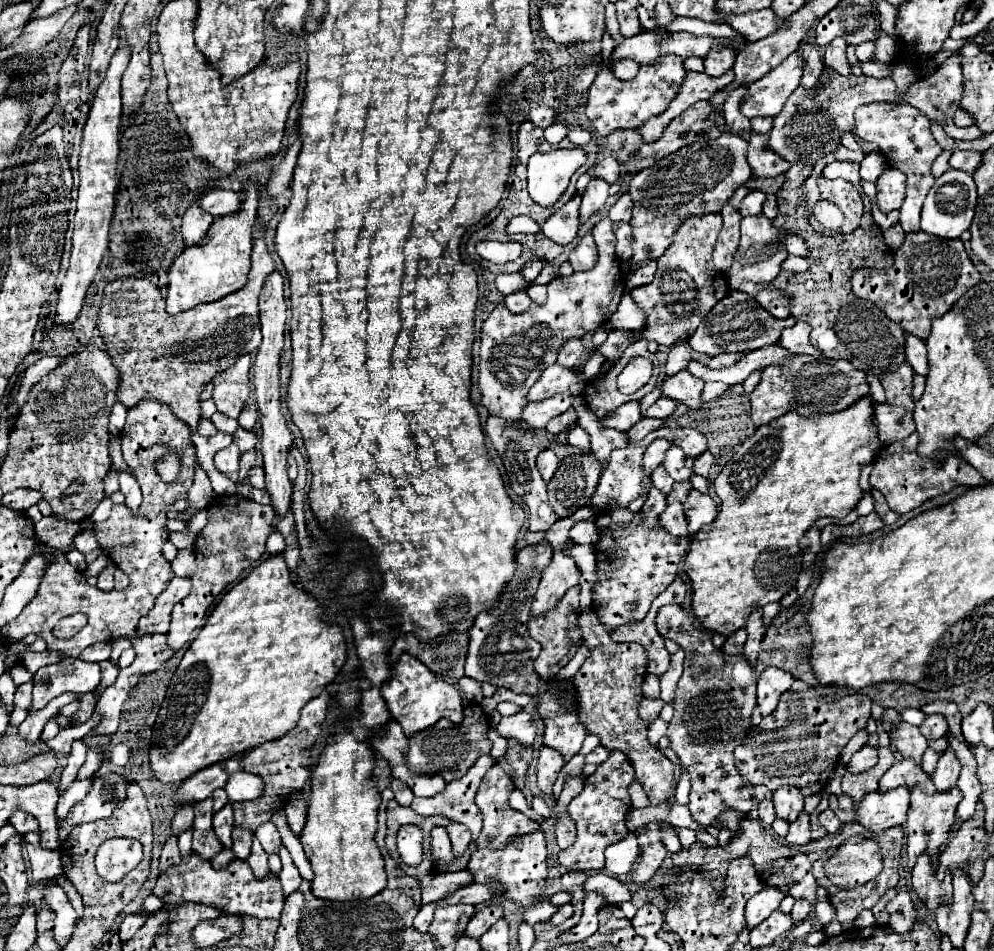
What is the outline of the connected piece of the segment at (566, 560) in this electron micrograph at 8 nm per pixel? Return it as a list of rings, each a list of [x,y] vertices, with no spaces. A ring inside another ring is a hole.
[[[560,535],[550,543],[554,547],[554,557],[552,563],[542,571],[540,587],[532,601],[532,615],[548,613],[560,601],[560,597],[580,581],[580,569],[576,567],[574,559],[562,553],[562,549],[566,547],[566,539]]]

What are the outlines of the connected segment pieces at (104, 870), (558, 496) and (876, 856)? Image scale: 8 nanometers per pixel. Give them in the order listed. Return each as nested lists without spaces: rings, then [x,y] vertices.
[[[108,839],[96,852],[96,871],[108,883],[116,883],[140,863],[140,853],[142,845],[134,839]]]
[[[578,453],[562,459],[558,465],[554,477],[548,481],[548,501],[558,517],[570,517],[580,507],[586,507],[590,503],[590,497],[600,481],[602,475],[602,465],[592,453]]]
[[[860,835],[852,837],[834,849],[824,871],[838,889],[854,889],[854,885],[866,883],[882,871],[880,845]]]

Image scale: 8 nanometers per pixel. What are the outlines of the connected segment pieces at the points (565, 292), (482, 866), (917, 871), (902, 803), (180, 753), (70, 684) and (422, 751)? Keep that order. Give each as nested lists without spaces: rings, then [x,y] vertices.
[[[604,217],[598,221],[592,229],[596,247],[598,247],[598,263],[590,271],[572,273],[568,277],[556,277],[548,283],[548,301],[544,305],[530,305],[524,313],[512,313],[508,311],[506,303],[498,303],[494,311],[488,315],[488,319],[482,323],[480,331],[480,375],[478,375],[478,389],[480,389],[480,403],[488,409],[490,415],[498,415],[508,421],[520,421],[522,409],[526,407],[526,393],[536,383],[540,373],[556,361],[558,349],[562,343],[566,343],[570,337],[584,337],[586,333],[596,331],[600,325],[604,325],[612,313],[616,311],[620,297],[624,293],[624,275],[620,277],[620,259],[614,253],[614,231],[612,221]]]
[[[538,829],[530,835],[518,837],[514,843],[502,847],[502,849],[482,849],[482,851],[474,851],[470,861],[468,861],[468,871],[474,875],[476,881],[484,881],[484,879],[498,879],[504,885],[504,895],[522,903],[524,907],[524,919],[526,923],[530,923],[532,927],[536,923],[544,923],[548,921],[559,906],[550,905],[548,899],[540,899],[544,895],[544,879],[548,877],[547,871],[547,848],[544,833]]]
[[[924,853],[922,857],[918,857],[912,869],[912,887],[928,909],[936,909],[940,903],[944,903],[944,899],[950,899],[948,895],[952,891],[952,877],[950,873],[944,873],[944,879],[940,881],[930,855]]]
[[[898,787],[890,791],[874,791],[862,799],[854,821],[878,833],[894,825],[904,825],[908,807],[910,807],[908,787]]]
[[[284,553],[268,557],[220,599],[184,653],[154,723],[150,767],[156,779],[162,783],[184,781],[212,763],[282,737],[298,723],[300,709],[336,679],[344,661],[346,641],[342,627],[330,625],[324,619],[322,605],[292,581]]]
[[[66,657],[54,665],[46,665],[38,669],[38,673],[34,673],[32,705],[28,707],[28,713],[40,711],[48,701],[62,695],[64,691],[72,691],[76,695],[96,691],[100,681],[102,671],[98,663]]]
[[[466,705],[462,723],[452,725],[448,719],[442,719],[434,727],[424,729],[422,733],[416,733],[414,737],[408,737],[410,747],[406,753],[406,765],[412,773],[442,775],[446,781],[460,779],[480,755],[486,755],[490,751],[492,741],[488,739],[488,729],[490,729],[488,715],[482,711],[482,707]]]

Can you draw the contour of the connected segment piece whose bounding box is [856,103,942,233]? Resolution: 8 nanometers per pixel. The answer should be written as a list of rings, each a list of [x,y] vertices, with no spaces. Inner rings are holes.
[[[868,103],[856,109],[856,135],[864,139],[870,147],[876,147],[882,151],[882,155],[888,159],[888,163],[894,169],[900,169],[906,173],[906,199],[900,207],[900,225],[906,233],[920,229],[920,209],[924,203],[926,193],[934,185],[934,177],[930,175],[930,165],[934,159],[942,153],[940,145],[934,141],[930,133],[930,121],[926,115],[918,113],[918,109],[902,103],[902,105],[890,105],[890,103]]]

